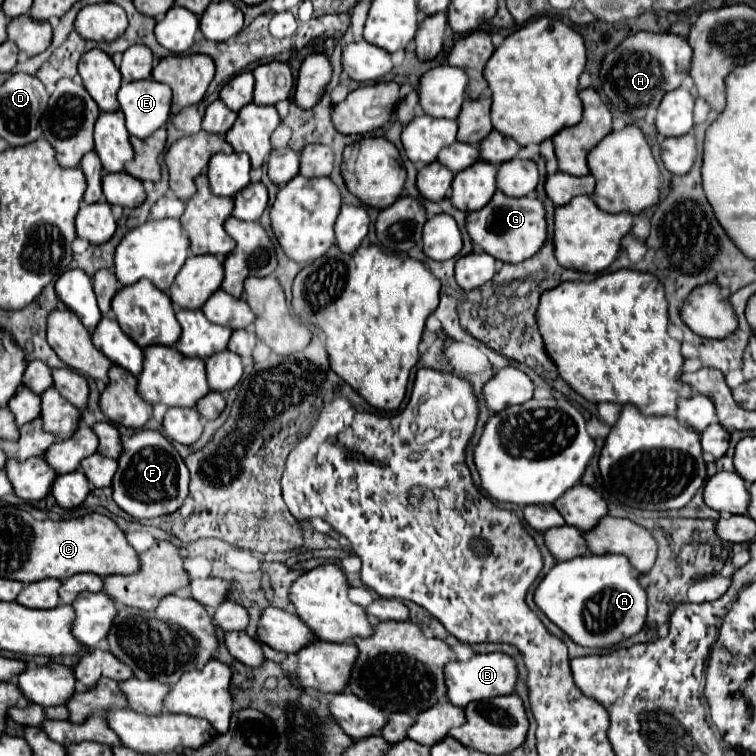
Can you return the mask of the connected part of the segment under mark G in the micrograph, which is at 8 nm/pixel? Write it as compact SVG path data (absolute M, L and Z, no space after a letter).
M497 191L489 205L467 215L465 229L471 241L481 245L485 253L505 263L521 263L533 257L545 243L547 237L545 209L543 203L535 197L505 197L505 193Z

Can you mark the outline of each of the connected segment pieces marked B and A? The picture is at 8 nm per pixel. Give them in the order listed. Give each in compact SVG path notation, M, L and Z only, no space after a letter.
M505 653L475 655L469 661L455 661L445 667L449 701L459 707L467 707L471 701L479 701L479 699L493 699L499 695L511 695L515 691L517 679L519 679L517 661Z
M583 555L557 563L535 589L537 607L583 647L611 647L641 631L647 595L623 555Z

